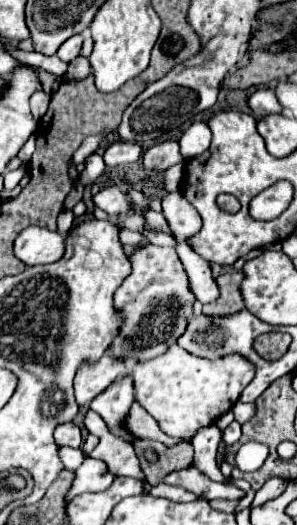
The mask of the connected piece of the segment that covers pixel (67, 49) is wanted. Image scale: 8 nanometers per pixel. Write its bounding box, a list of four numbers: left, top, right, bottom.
[57,34,83,62]

